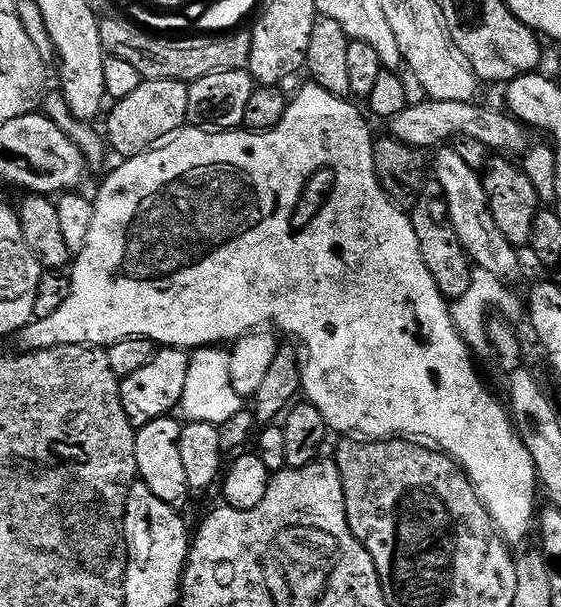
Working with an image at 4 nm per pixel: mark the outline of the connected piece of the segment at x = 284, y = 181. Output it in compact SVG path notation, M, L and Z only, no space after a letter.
M306 83L287 104L284 119L280 119L278 126L266 133L211 131L186 127L148 152L125 158L121 162L122 166L112 170L110 178L99 187L98 197L93 198L92 228L88 230L88 244L78 252L69 270L68 300L60 306L60 311L47 317L39 317L25 325L16 334L16 341L22 344L19 346L23 350L29 351L57 345L109 347L120 339L147 337L158 347L193 351L225 346L246 333L261 330L263 327L273 327L279 334L291 333L295 342L302 341L301 348L304 350L301 392L304 397L306 393L305 400L316 406L320 415L324 415L327 426L333 432L335 429L336 432L342 433L338 435L430 433L431 439L438 441L436 445L439 450L454 449L453 456L460 459L463 472L476 484L482 506L490 513L498 532L502 534L507 545L517 547L529 535L530 529L532 533L536 525L538 493L540 497L536 463L528 453L528 447L522 442L522 436L518 433L518 426L511 417L509 408L503 402L501 405L497 395L482 382L482 377L474 366L475 354L471 353L470 346L454 326L451 302L447 301L440 287L436 287L436 279L432 279L432 271L428 271L424 255L420 255L420 239L416 239L416 227L412 227L410 213L399 209L382 189L374 170L375 138L370 137L370 129L366 126L361 111L353 103L355 104L353 100L346 97L337 97L324 91L324 87Z

